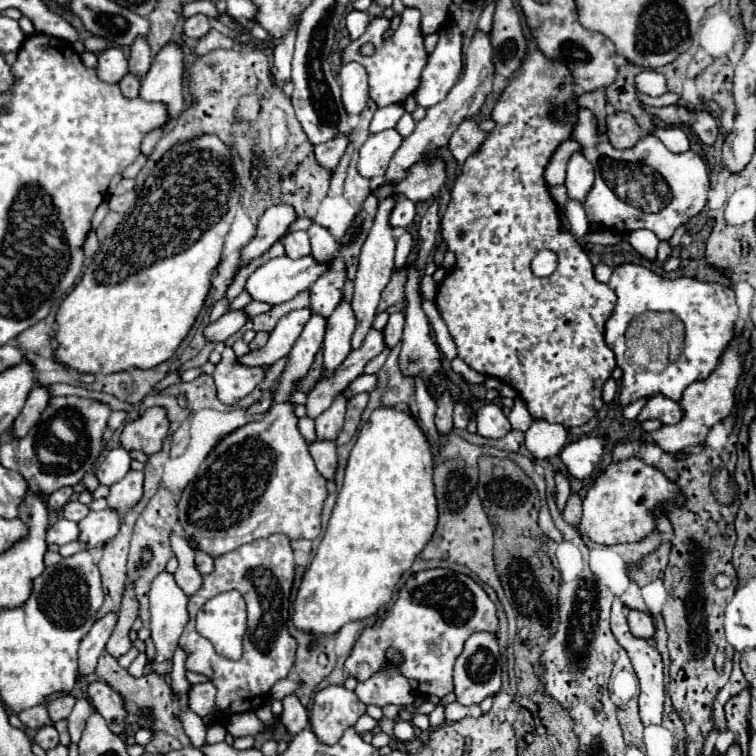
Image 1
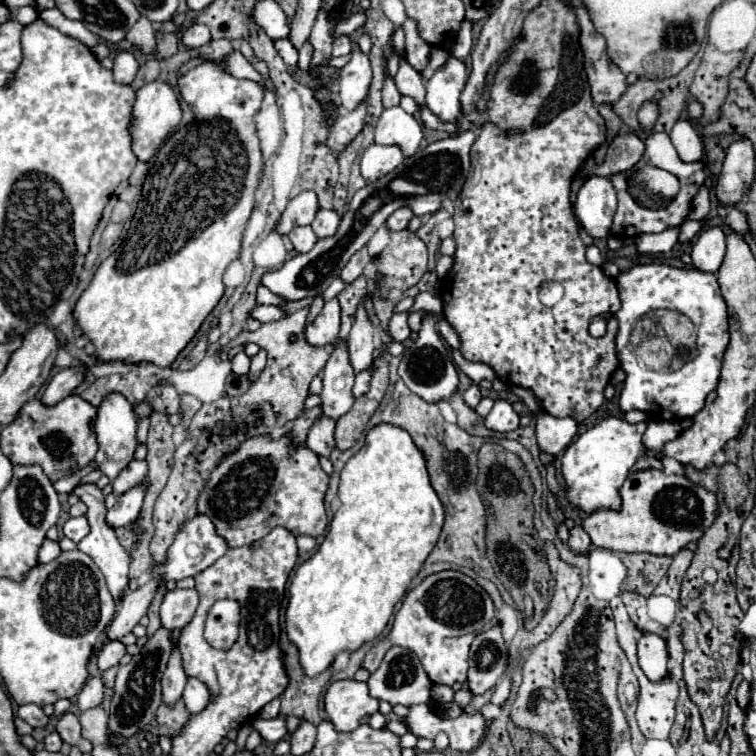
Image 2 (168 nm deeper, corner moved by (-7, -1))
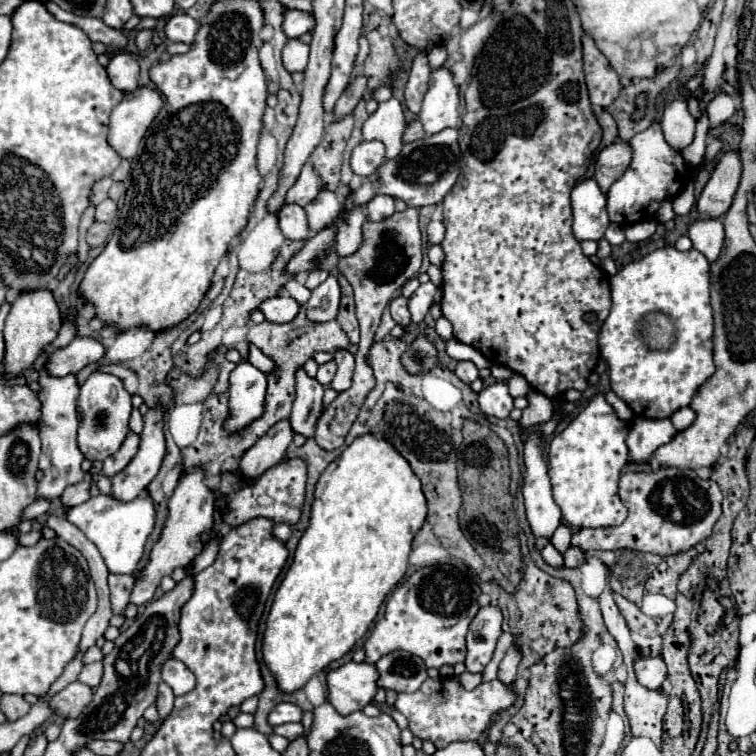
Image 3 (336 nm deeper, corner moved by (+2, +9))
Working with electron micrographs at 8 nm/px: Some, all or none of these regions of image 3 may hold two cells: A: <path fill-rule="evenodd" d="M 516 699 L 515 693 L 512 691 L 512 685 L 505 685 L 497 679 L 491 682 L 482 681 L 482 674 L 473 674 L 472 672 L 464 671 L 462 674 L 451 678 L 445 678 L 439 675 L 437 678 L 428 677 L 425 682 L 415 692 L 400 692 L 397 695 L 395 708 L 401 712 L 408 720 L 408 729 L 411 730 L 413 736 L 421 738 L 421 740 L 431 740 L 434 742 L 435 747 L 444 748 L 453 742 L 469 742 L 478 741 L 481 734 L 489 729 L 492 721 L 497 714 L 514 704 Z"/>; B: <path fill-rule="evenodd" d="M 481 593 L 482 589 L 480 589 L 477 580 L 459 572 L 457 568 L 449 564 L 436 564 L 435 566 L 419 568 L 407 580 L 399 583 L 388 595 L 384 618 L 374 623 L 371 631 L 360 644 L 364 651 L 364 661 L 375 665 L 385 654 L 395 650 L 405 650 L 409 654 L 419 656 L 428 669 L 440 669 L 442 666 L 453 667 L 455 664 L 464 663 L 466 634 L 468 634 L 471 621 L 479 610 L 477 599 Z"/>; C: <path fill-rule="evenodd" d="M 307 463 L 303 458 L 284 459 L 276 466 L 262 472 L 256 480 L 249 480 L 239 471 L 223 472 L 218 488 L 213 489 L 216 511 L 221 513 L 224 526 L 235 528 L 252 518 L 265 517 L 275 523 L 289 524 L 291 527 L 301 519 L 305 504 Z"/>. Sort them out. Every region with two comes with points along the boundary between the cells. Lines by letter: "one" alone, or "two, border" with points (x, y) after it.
A: two, border (457, 676), (458, 683), (467, 690), (482, 683)
B: one
C: one

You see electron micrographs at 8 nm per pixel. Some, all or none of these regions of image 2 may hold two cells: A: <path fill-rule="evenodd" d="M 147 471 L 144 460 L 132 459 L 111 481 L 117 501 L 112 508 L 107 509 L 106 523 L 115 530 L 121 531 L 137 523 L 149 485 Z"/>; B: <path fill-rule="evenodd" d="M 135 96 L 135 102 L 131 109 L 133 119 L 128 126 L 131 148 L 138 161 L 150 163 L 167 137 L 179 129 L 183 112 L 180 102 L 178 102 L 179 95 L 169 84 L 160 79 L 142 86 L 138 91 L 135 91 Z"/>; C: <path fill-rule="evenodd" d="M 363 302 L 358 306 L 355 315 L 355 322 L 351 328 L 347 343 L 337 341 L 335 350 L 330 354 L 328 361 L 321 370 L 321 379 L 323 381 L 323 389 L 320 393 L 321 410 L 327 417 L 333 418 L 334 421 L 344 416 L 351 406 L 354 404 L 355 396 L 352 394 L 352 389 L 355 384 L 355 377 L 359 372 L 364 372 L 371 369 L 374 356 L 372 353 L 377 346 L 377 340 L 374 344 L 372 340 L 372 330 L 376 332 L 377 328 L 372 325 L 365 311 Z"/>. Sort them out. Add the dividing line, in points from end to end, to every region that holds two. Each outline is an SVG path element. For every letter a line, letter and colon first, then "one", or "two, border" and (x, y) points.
A: two, border (146, 481), (144, 480), (117, 495)
B: one
C: two, border (346, 344), (349, 364), (357, 374)

